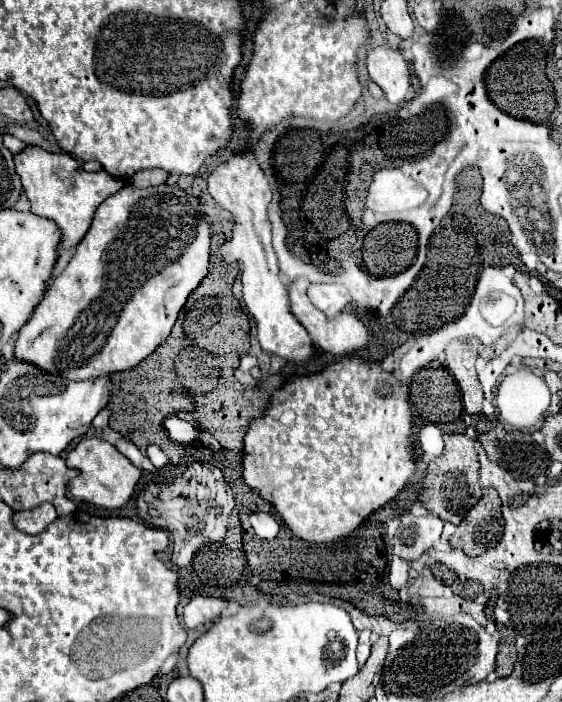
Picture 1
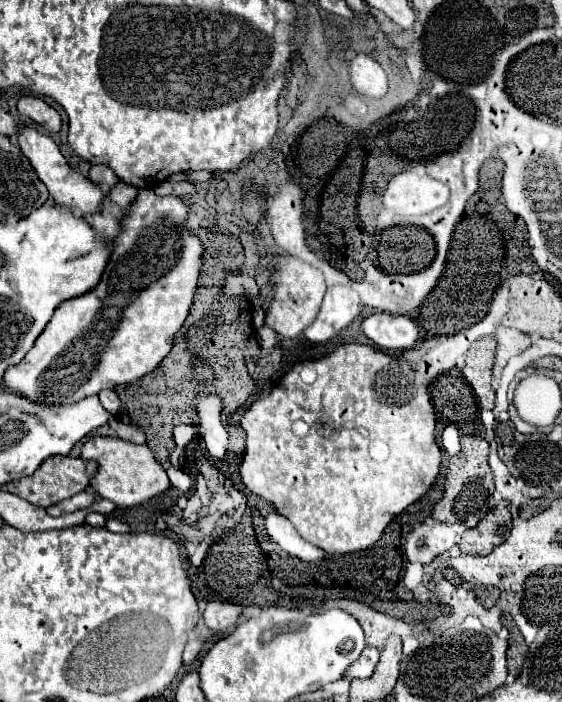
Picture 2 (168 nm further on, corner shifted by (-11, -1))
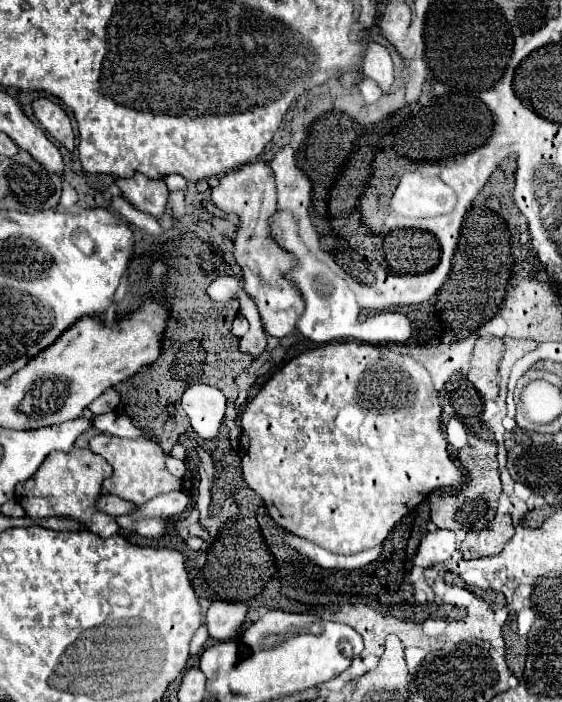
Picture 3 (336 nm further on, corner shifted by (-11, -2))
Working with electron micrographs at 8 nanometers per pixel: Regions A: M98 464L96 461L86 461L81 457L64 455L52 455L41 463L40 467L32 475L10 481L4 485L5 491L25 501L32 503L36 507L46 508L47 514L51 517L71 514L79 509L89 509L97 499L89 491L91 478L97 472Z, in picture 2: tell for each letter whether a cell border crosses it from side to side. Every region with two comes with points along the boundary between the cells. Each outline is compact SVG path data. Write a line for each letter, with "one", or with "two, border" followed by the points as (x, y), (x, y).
A: two, border (87, 489), (83, 489), (46, 508)

